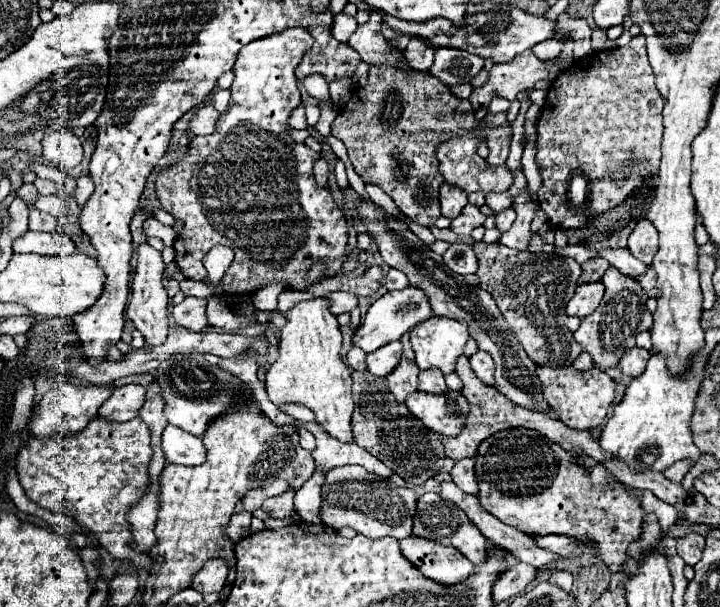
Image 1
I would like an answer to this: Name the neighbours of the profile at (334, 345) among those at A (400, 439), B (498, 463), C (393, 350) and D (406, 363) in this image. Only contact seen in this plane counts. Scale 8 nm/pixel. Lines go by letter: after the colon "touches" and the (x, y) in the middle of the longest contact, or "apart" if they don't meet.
A: touches (353, 405)
B: apart
C: apart
D: apart

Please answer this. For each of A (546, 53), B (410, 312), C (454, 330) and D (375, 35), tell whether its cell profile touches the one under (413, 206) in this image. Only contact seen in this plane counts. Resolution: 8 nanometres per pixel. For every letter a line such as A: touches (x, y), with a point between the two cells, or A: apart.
A: apart
B: apart
C: apart
D: touches (393, 54)

